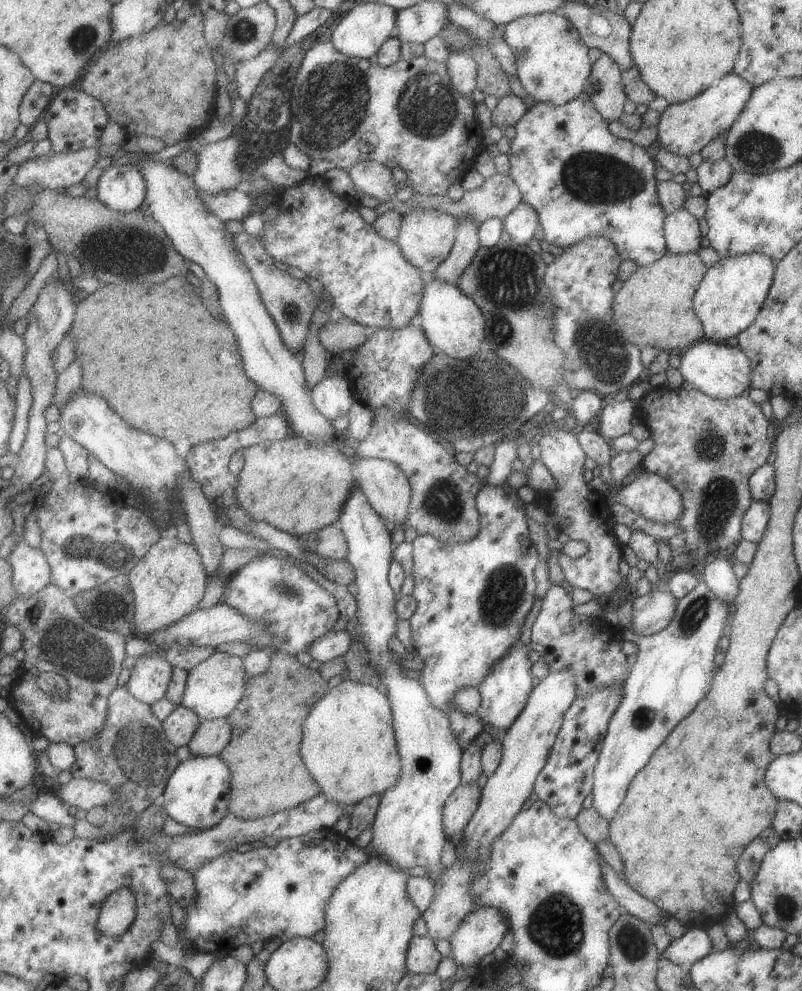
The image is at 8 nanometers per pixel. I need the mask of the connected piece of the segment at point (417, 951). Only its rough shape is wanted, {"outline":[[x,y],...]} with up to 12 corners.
{"outline":[[417,935],[409,971],[430,975],[444,960],[432,937]]}

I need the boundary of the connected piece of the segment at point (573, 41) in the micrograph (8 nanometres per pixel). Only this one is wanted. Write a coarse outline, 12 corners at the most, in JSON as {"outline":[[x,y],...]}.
{"outline":[[558,12],[504,29],[534,100],[587,91],[591,47]]}

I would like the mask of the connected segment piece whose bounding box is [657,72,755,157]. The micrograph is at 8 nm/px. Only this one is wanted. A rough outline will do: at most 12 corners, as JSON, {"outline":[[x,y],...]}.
{"outline":[[732,72],[669,105],[658,141],[689,157],[736,123],[754,88]]}

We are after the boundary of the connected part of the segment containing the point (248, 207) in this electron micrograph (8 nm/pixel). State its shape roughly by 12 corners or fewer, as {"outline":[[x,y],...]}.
{"outline":[[246,188],[200,192],[207,208],[225,222],[254,213]]}

